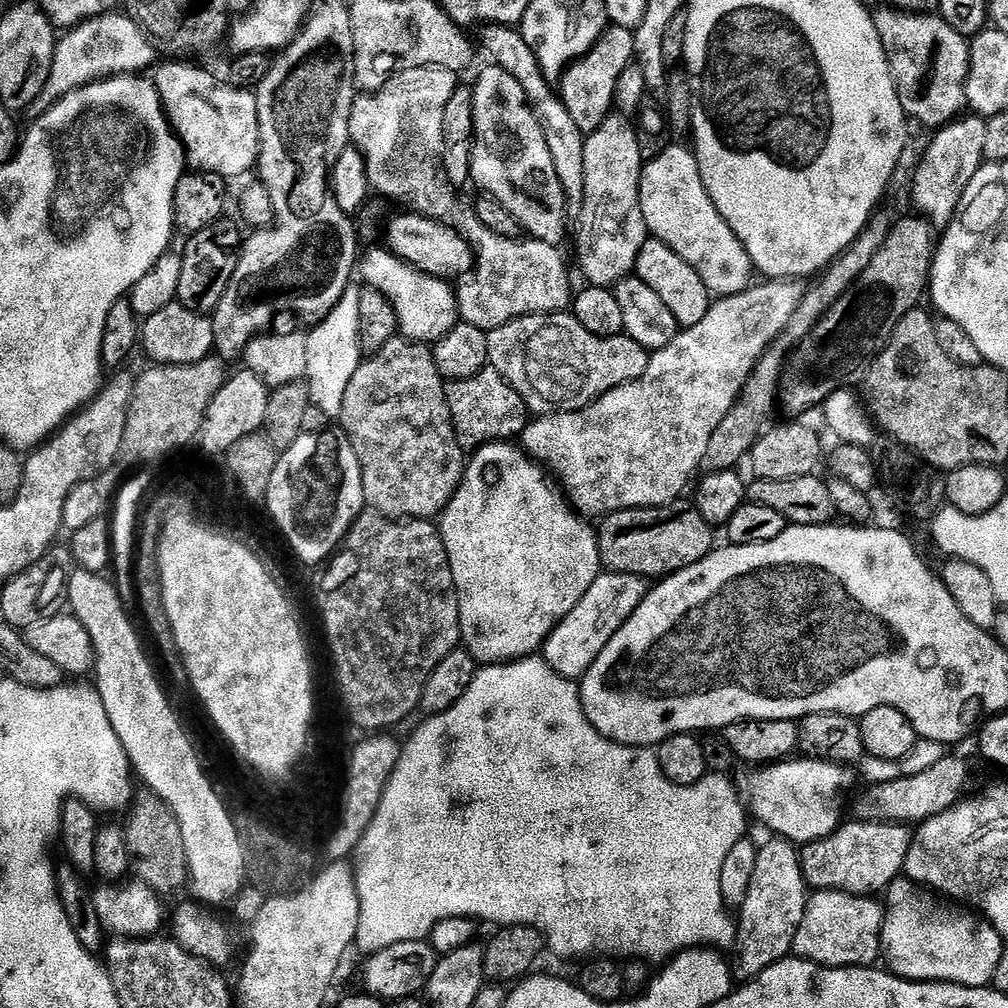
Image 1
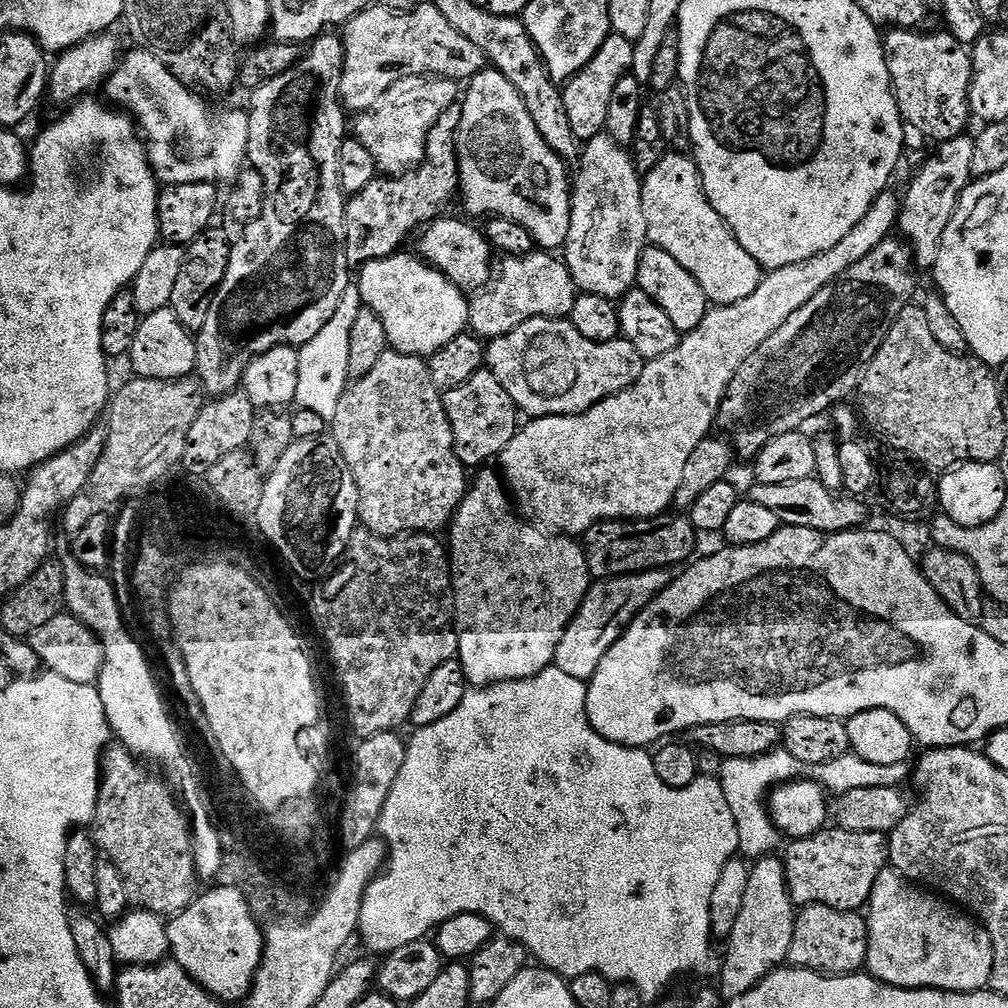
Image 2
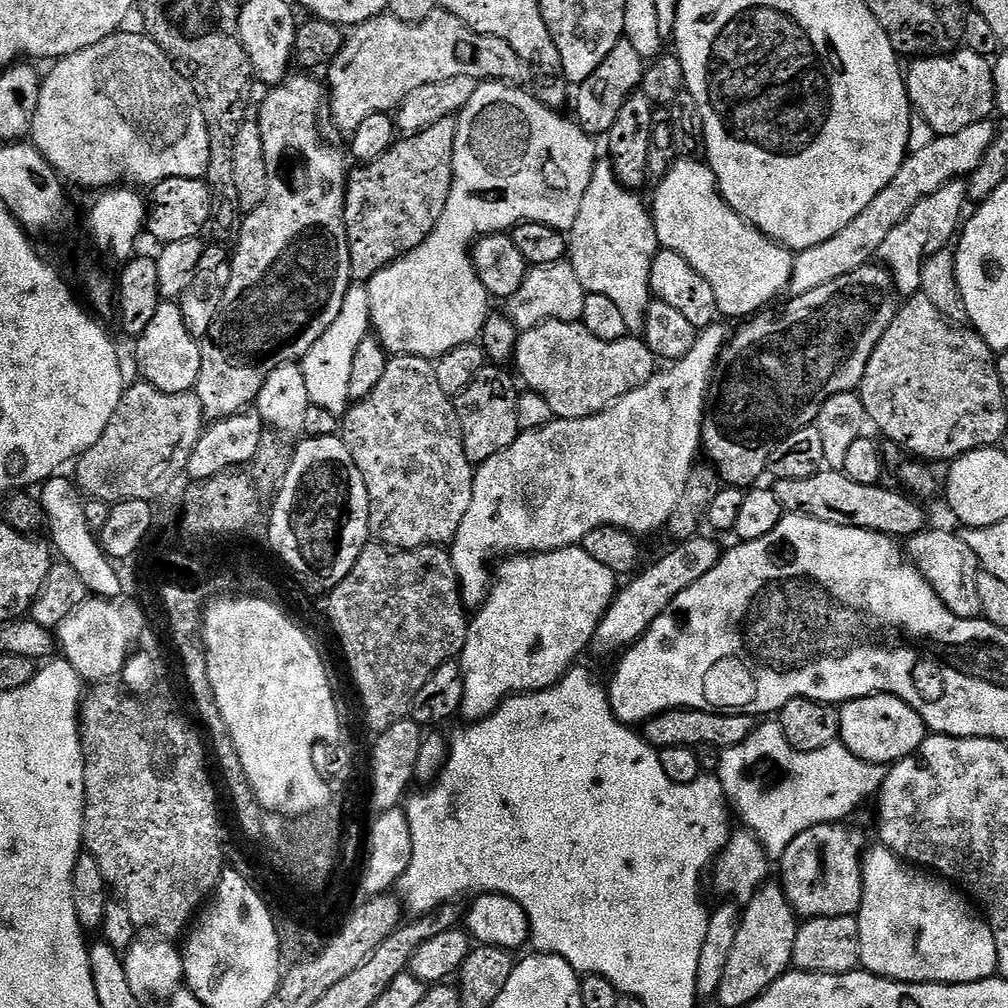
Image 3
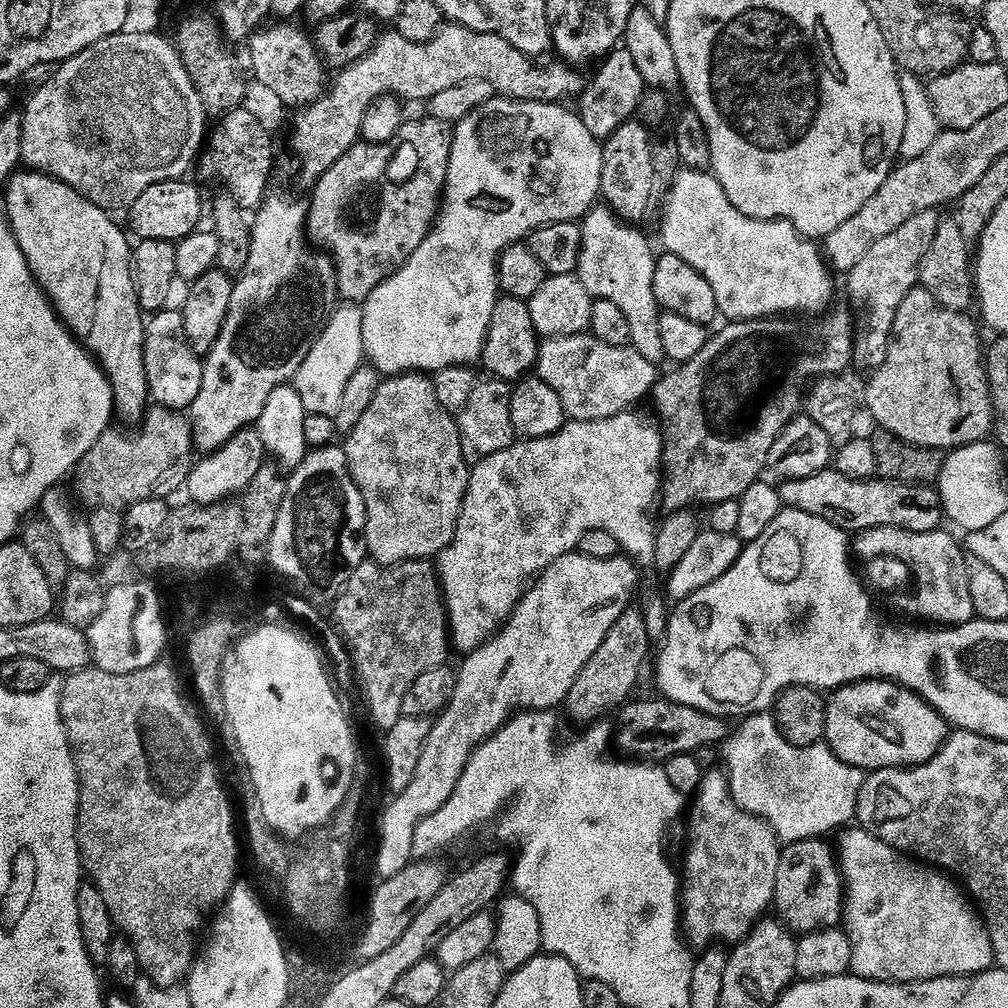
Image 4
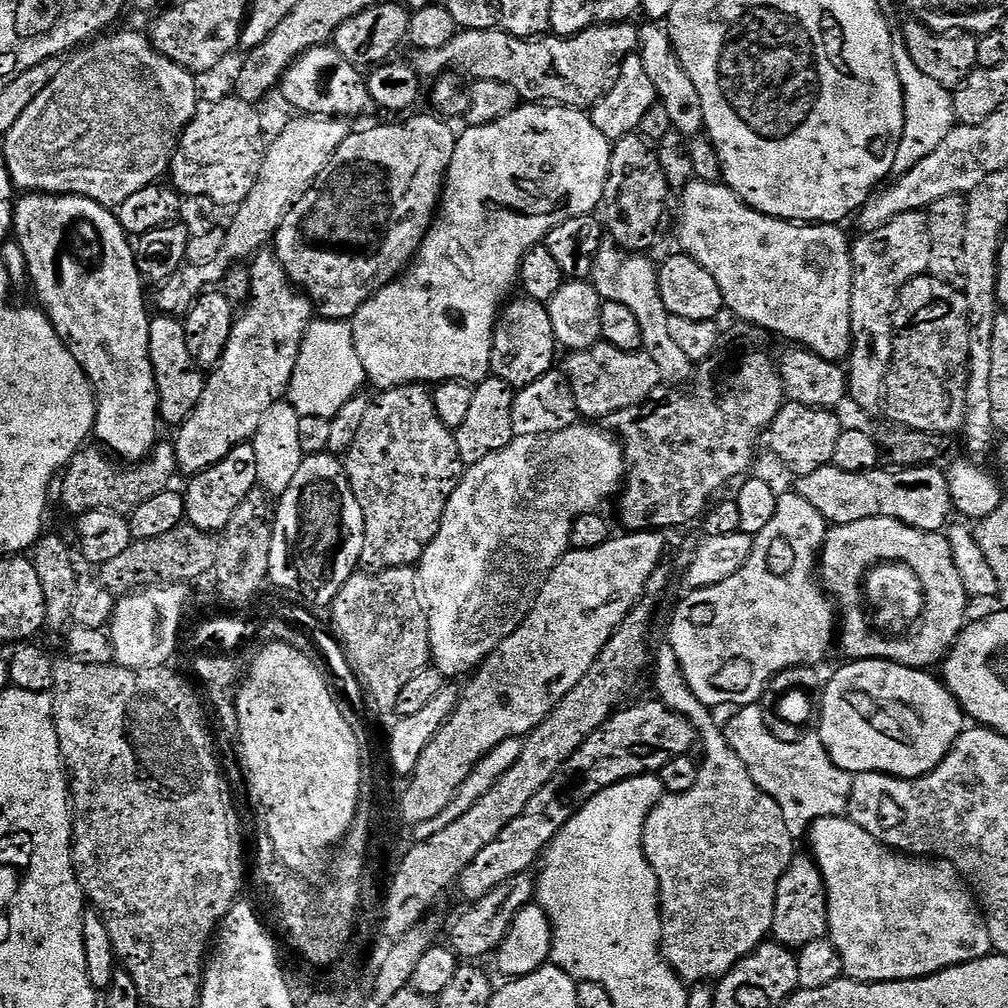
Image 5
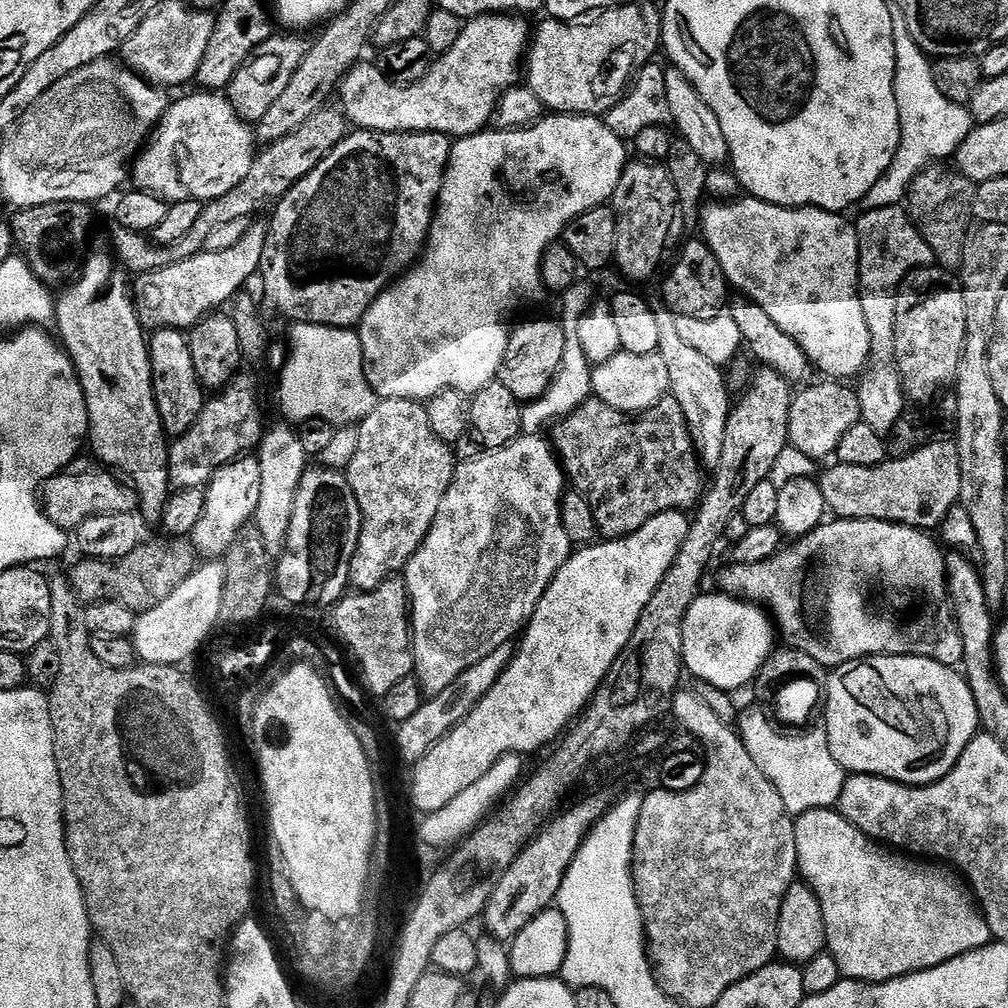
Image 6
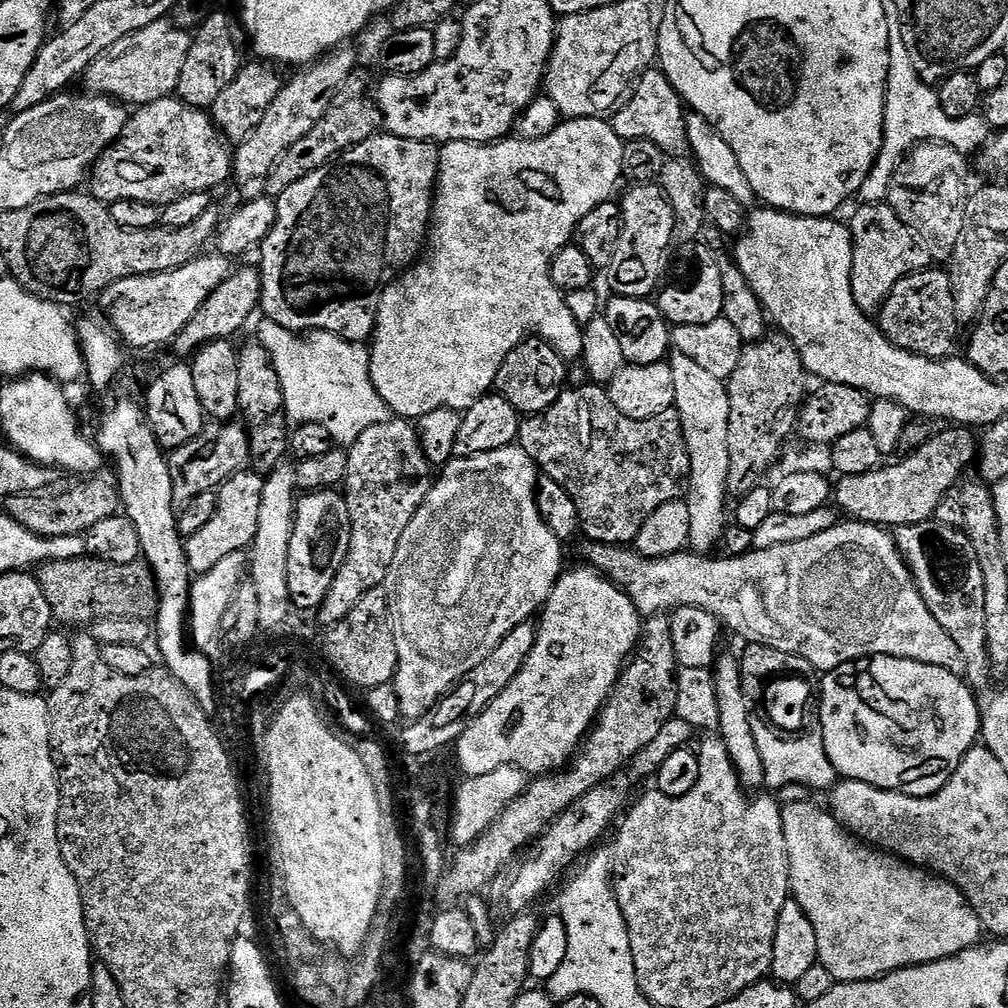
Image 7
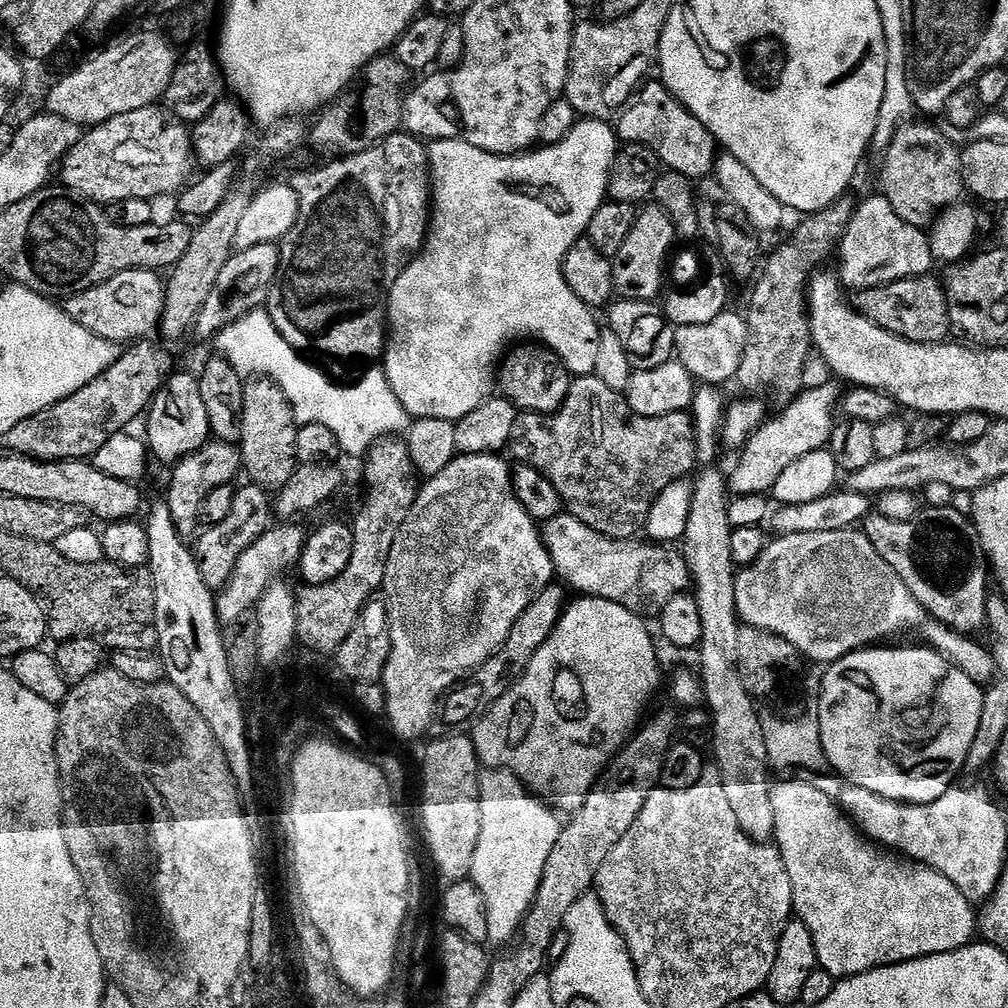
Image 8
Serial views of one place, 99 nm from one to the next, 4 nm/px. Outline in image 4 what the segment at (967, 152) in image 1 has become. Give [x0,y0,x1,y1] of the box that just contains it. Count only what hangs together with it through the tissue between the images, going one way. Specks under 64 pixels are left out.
[847,210,941,370]

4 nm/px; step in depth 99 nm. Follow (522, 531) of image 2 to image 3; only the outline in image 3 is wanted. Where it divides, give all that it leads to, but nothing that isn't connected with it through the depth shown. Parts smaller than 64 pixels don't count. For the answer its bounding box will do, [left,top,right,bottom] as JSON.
[458,547,618,721]

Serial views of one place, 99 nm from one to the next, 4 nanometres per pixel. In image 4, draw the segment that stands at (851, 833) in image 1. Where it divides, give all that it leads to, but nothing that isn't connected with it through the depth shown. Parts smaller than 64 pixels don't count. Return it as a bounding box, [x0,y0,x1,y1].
[774,838,846,934]

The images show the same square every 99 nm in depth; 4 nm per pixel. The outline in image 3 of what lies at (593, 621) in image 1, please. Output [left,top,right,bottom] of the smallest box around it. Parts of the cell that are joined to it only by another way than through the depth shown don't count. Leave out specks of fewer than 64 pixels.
[591,534,722,653]

